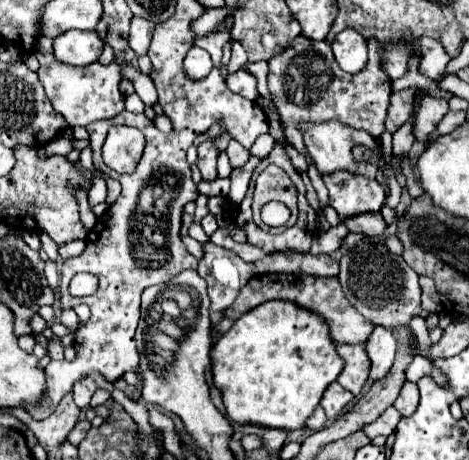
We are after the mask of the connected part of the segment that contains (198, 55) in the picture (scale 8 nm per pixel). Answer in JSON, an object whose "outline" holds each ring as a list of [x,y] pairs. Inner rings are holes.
{"outline":[[[192,46],[190,52],[184,58],[184,74],[190,80],[202,80],[202,78],[206,78],[206,74],[210,74],[212,66],[214,64],[212,64],[210,54],[206,50],[198,48],[198,46]]]}

